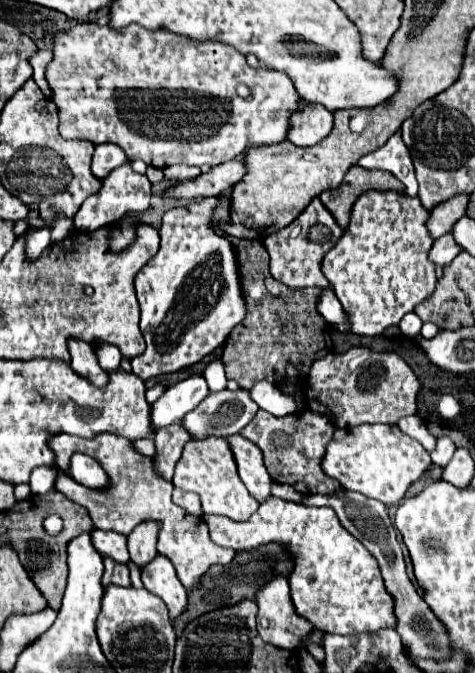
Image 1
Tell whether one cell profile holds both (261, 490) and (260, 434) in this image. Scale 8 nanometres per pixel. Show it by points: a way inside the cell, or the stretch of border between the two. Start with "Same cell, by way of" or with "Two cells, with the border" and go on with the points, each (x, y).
Two cells, with the border (240, 433), (244, 438), (251, 440), (260, 448), (266, 470), (273, 481)

